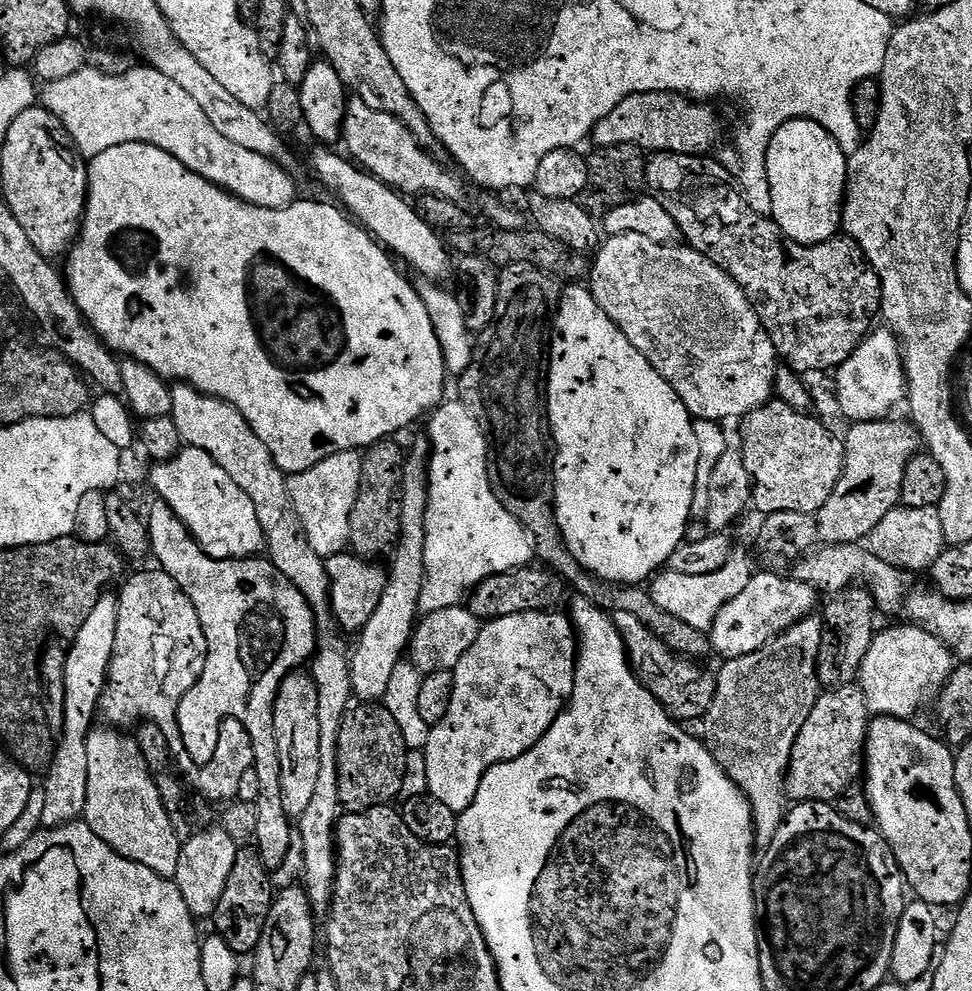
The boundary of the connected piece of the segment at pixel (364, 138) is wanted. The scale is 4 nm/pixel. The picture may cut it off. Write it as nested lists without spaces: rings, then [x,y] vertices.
[[[352,98],[348,101],[348,108],[344,114],[342,144],[343,147],[348,147],[347,155],[359,167],[405,197],[413,198],[412,196],[419,197],[423,194],[446,198],[455,204],[465,199],[463,186],[432,157],[433,153],[429,149],[418,144],[414,134],[398,117],[370,110],[360,99]]]

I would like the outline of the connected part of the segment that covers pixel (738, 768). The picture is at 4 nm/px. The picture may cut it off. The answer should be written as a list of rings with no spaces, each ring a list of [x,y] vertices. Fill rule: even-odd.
[[[816,614],[807,616],[805,620],[798,621],[793,628],[788,628],[779,636],[775,636],[754,654],[724,660],[720,672],[715,673],[716,693],[714,702],[710,702],[710,710],[702,721],[702,739],[725,774],[748,799],[748,805],[752,807],[754,844],[760,850],[768,848],[770,842],[774,842],[774,834],[778,834],[778,830],[784,824],[786,781],[794,742],[798,738],[798,730],[802,730],[806,718],[810,718],[810,710],[814,710],[818,698],[822,695],[820,669],[816,667],[816,660],[820,656],[823,633],[823,619]]]

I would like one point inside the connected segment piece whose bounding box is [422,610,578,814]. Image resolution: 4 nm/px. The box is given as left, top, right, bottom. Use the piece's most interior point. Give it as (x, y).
(511, 686)

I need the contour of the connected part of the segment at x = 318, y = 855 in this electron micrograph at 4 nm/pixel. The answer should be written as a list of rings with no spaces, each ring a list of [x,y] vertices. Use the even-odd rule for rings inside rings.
[[[177,383],[172,388],[172,421],[174,426],[178,426],[178,434],[181,441],[189,448],[206,450],[226,474],[230,474],[235,484],[240,487],[248,497],[250,502],[254,502],[254,510],[258,514],[258,526],[262,526],[264,535],[264,546],[267,559],[272,561],[280,573],[287,578],[290,583],[297,588],[306,598],[306,602],[312,607],[312,612],[316,615],[316,651],[310,661],[310,675],[316,684],[318,690],[318,734],[320,735],[320,765],[318,766],[318,783],[314,789],[314,794],[310,797],[307,809],[298,818],[298,852],[304,855],[304,881],[302,887],[307,892],[312,910],[317,917],[327,917],[328,910],[332,906],[332,898],[336,891],[336,825],[340,823],[342,815],[342,805],[340,803],[340,767],[338,766],[338,734],[344,721],[344,715],[348,713],[350,705],[353,703],[352,683],[350,682],[350,664],[352,658],[350,655],[350,644],[343,640],[341,629],[332,621],[332,616],[328,613],[328,595],[332,592],[332,584],[328,581],[328,568],[325,557],[314,554],[306,534],[302,530],[302,522],[294,510],[294,506],[288,497],[288,481],[286,473],[277,466],[270,450],[250,430],[250,422],[242,418],[242,414],[233,404],[227,404],[225,400],[219,400],[213,396],[202,394],[196,388],[191,388],[189,384]]]

